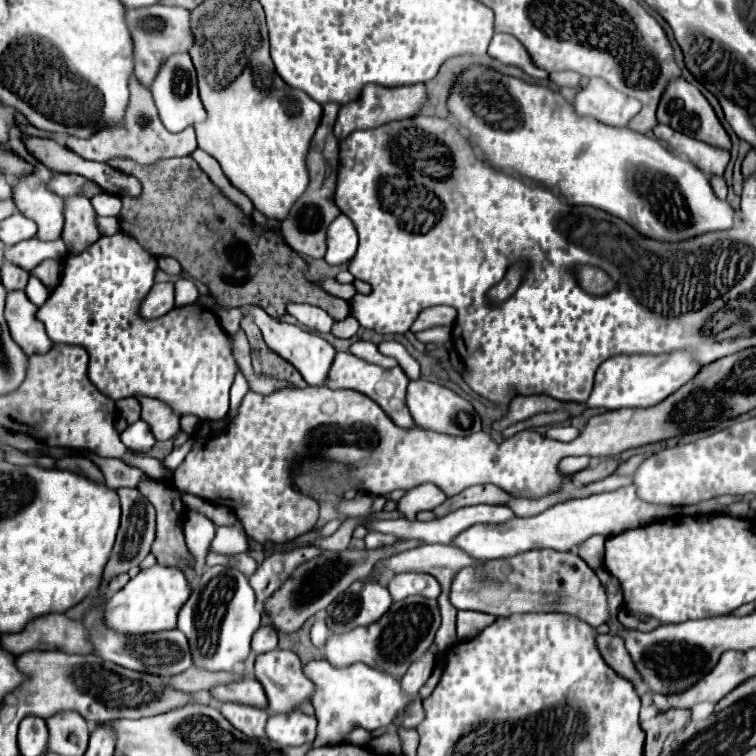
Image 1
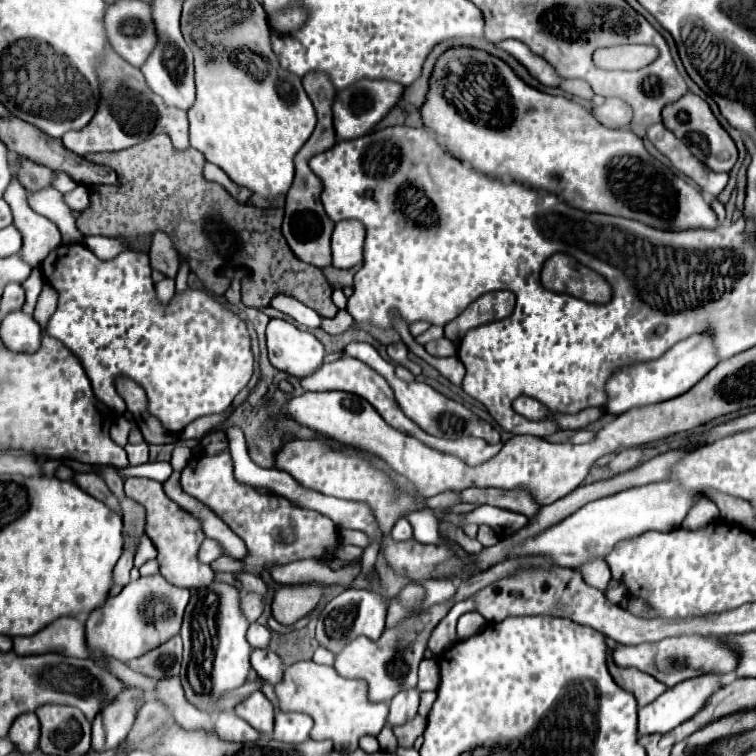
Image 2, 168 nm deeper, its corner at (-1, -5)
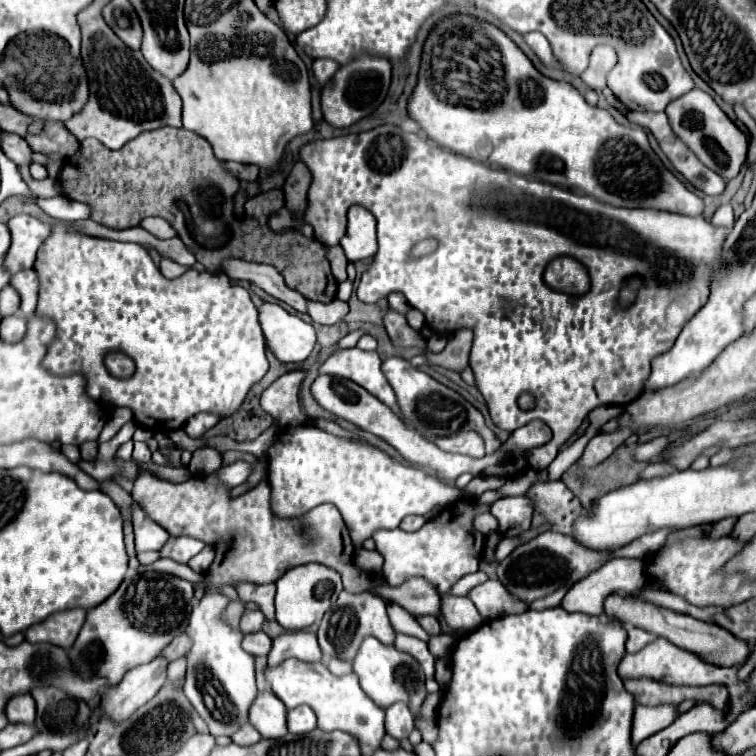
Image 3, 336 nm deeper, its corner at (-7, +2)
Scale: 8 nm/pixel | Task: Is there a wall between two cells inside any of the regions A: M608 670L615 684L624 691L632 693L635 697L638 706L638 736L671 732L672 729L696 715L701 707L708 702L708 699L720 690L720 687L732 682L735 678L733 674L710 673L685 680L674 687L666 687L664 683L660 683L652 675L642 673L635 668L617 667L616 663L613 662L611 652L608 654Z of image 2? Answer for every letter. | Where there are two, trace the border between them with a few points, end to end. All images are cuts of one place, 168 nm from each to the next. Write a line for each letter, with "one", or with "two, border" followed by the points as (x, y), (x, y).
A: two, border (670, 687), (647, 704), (638, 708)

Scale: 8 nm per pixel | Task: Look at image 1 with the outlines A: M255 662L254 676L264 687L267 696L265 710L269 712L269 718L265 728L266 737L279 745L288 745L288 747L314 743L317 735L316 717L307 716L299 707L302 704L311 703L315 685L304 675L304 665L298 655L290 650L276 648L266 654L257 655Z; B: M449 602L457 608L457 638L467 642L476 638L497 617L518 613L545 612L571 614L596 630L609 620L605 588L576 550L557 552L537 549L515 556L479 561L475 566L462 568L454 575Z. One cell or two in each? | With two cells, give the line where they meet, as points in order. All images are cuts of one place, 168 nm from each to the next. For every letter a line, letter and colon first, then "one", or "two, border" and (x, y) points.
A: two, border (298, 709), (296, 708), (287, 713), (269, 715)
B: two, border (459, 611), (483, 611), (497, 616)

